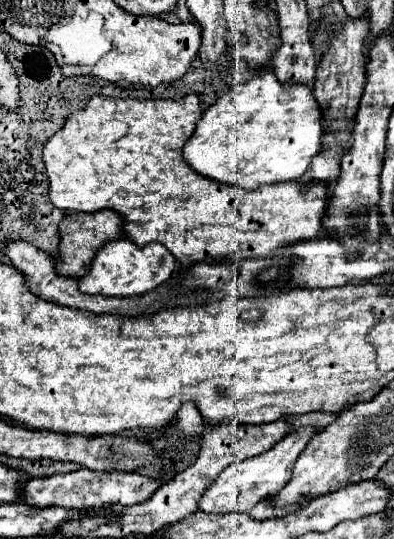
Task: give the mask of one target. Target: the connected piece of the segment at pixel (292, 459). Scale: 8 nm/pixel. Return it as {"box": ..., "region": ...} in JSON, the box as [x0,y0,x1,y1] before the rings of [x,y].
{"box":[199,426,317,514],"region":[[[301,426],[293,432],[289,432],[283,440],[279,440],[273,448],[267,452],[253,456],[249,460],[233,462],[229,464],[209,486],[209,490],[203,494],[199,502],[199,510],[211,512],[211,514],[229,514],[229,512],[247,512],[253,504],[257,504],[265,496],[275,496],[291,478],[293,464],[297,462],[299,454],[305,450],[307,442],[313,434],[317,434],[317,426]]]}

